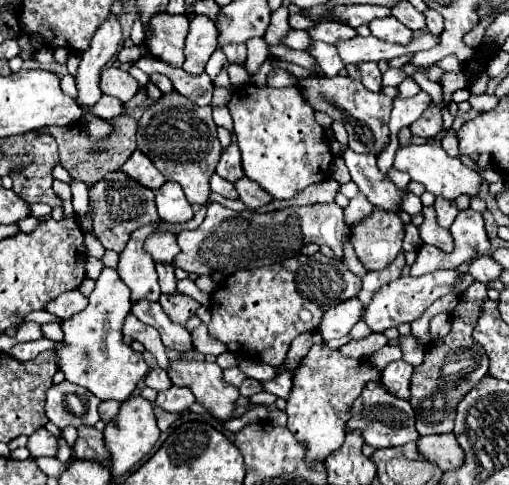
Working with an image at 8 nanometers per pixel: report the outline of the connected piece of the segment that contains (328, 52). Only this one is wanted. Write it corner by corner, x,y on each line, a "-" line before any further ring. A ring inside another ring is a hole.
314,41
314,49
312,49
312,55
316,55
316,61
318,65
322,67
322,71
326,75
338,75
340,69
344,69
344,61
340,59
340,55
336,53
336,47
328,45
328,43
316,43

